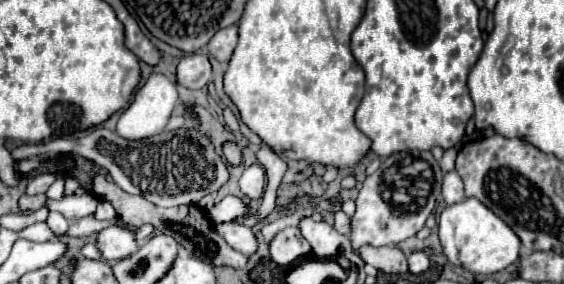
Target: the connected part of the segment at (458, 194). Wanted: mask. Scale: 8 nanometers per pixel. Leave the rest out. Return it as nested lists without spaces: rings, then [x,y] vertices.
[[[455,170],[445,174],[445,180],[443,180],[443,200],[447,202],[447,206],[453,206],[455,202],[463,202],[463,198],[465,198],[463,180],[459,178],[459,174]]]

